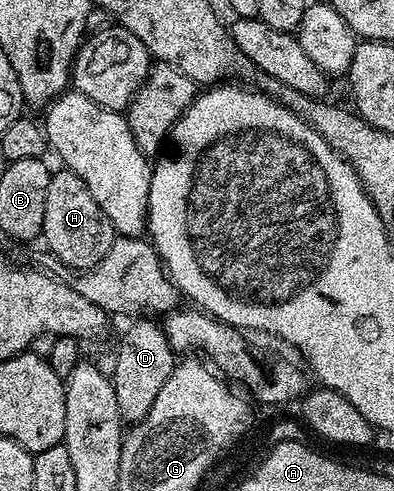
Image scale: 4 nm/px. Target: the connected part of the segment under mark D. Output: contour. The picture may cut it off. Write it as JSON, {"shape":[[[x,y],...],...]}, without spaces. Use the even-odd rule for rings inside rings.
{"shape":[[[140,317],[124,335],[124,340],[116,347],[116,364],[110,370],[110,378],[114,385],[114,397],[118,397],[120,418],[125,424],[139,423],[150,413],[150,405],[158,398],[162,385],[166,385],[166,377],[178,362],[177,352],[172,350],[163,326],[148,317]]]}

